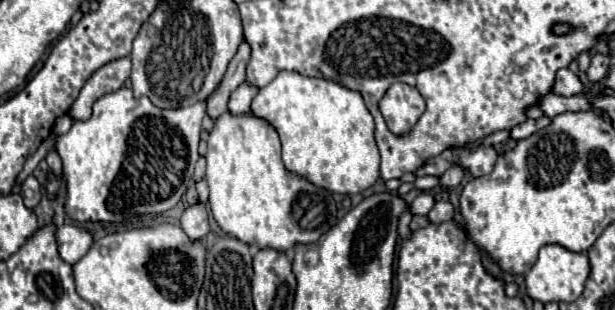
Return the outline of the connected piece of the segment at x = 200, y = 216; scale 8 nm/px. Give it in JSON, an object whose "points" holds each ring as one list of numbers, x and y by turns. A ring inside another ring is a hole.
{"points":[[205,204,189,206,181,216,181,228,191,240,203,240,209,234,209,220,207,220,207,208]]}

